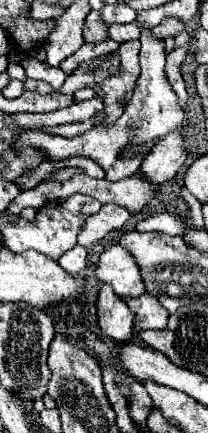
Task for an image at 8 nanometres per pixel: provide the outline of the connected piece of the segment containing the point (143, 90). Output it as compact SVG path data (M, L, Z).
M142 29L140 35L140 67L142 73L138 77L138 89L134 89L134 97L128 103L126 113L108 129L96 127L90 129L78 137L72 139L64 139L64 137L56 137L56 135L48 135L44 131L38 129L26 129L18 135L16 139L16 153L20 153L22 147L34 147L40 149L40 153L46 155L46 161L64 161L70 157L88 157L96 163L100 163L100 167L106 173L108 181L120 181L124 177L134 175L140 169L142 159L120 159L120 151L130 143L148 143L154 139L162 139L166 133L180 129L188 117L186 111L178 105L178 95L174 93L174 89L170 87L168 79L166 79L166 53L164 53L164 39L162 37L154 37L152 29Z

